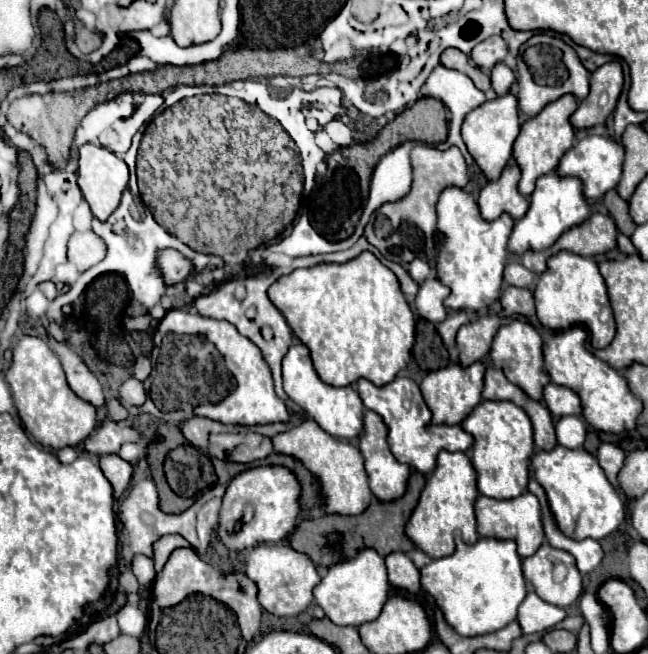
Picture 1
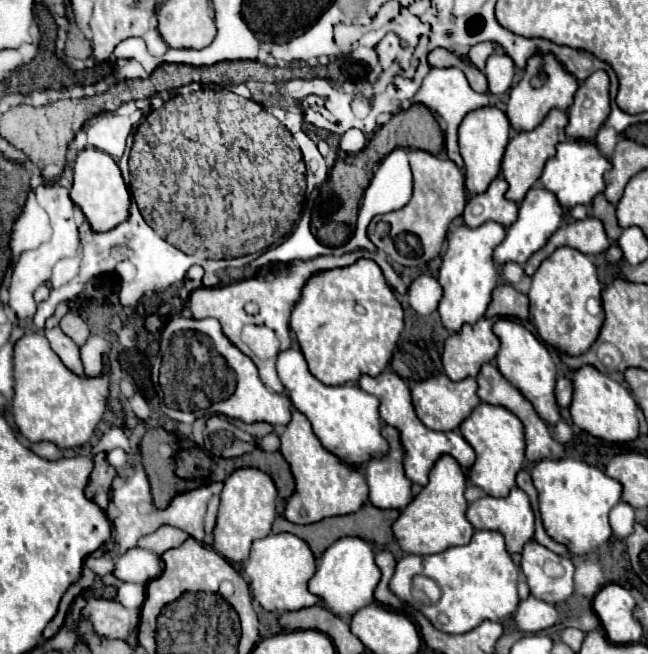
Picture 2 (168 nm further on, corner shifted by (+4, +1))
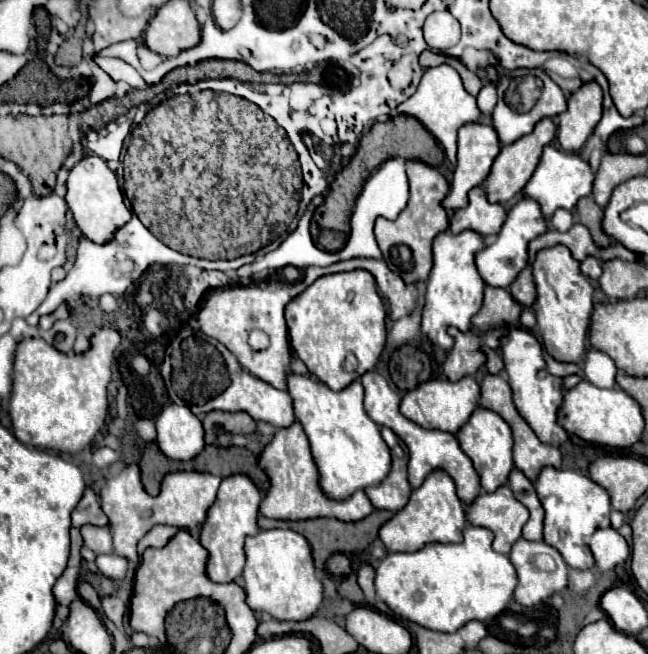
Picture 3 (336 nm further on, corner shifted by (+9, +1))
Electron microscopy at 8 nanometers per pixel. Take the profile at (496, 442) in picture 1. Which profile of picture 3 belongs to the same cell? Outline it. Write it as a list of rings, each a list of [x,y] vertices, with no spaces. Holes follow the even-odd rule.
[[[477,407],[471,415],[471,419],[459,429],[457,433],[457,441],[461,445],[461,449],[467,453],[467,457],[473,461],[475,471],[481,477],[481,487],[485,491],[495,491],[497,487],[501,487],[511,469],[513,469],[513,437],[511,437],[511,429],[509,425],[493,411],[485,409],[485,407]]]

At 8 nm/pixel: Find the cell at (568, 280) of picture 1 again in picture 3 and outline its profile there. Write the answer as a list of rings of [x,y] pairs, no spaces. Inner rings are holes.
[[[565,245],[543,249],[535,257],[533,277],[537,283],[537,301],[533,309],[547,353],[563,363],[581,363],[585,355],[587,327],[593,311],[593,287],[581,273],[579,261],[571,257],[571,251]]]

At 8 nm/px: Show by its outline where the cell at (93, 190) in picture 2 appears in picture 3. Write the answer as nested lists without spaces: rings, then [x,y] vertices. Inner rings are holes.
[[[97,155],[85,157],[81,163],[77,163],[69,171],[65,199],[73,213],[77,227],[93,243],[107,243],[109,239],[113,239],[115,231],[121,229],[131,219],[131,211],[125,205],[125,199],[123,199],[123,193],[121,193],[115,173]]]

